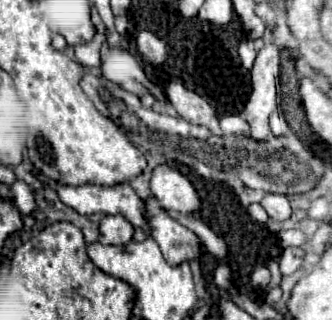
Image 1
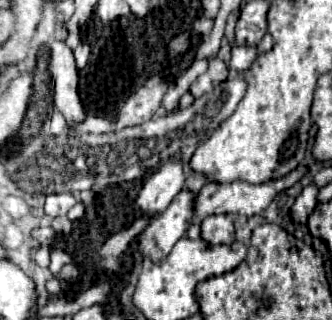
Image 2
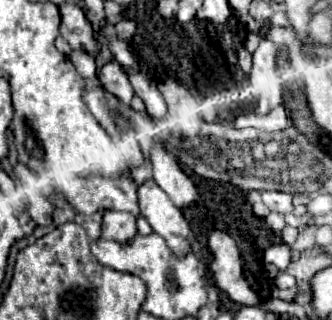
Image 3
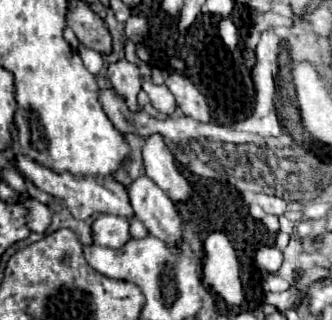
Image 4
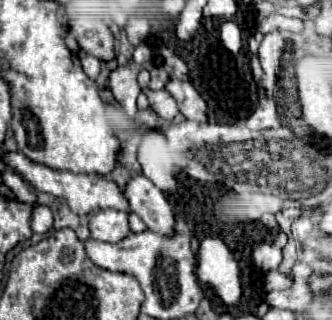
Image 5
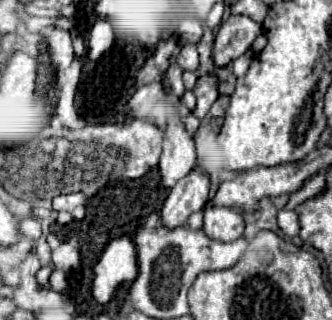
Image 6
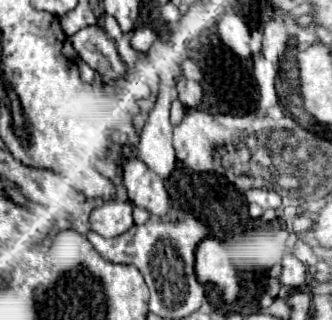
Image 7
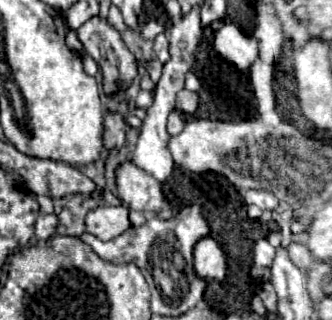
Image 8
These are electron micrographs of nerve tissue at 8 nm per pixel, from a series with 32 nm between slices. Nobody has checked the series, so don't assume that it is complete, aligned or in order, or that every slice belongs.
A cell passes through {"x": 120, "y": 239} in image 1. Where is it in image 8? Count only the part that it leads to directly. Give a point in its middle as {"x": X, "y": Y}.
{"x": 106, "y": 223}

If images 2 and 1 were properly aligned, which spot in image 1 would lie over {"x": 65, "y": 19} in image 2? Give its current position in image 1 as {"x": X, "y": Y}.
{"x": 265, "y": 21}

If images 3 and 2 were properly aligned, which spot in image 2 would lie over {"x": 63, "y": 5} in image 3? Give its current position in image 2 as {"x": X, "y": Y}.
{"x": 262, "y": 2}

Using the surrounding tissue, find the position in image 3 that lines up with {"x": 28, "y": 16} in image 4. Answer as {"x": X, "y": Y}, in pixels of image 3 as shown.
{"x": 24, "y": 29}

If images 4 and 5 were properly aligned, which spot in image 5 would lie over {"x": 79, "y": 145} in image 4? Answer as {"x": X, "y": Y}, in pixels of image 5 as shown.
{"x": 78, "y": 148}

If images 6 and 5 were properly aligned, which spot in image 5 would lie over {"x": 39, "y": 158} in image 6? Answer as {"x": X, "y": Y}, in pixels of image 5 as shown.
{"x": 292, "y": 158}

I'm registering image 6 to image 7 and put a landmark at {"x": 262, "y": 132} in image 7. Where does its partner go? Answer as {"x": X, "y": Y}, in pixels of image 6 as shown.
{"x": 71, "y": 141}

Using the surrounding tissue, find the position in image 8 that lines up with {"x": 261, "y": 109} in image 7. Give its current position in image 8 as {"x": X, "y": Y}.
{"x": 259, "y": 115}

